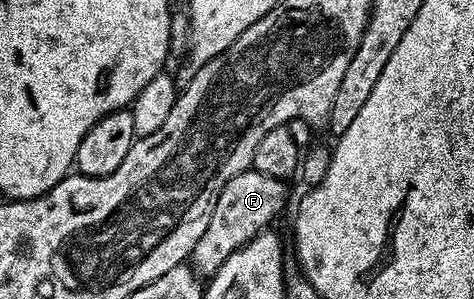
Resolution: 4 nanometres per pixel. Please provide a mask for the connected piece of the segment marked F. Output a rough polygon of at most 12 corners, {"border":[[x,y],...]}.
{"border":[[254,168],[214,203],[190,261],[216,273],[283,211],[284,181]]}

